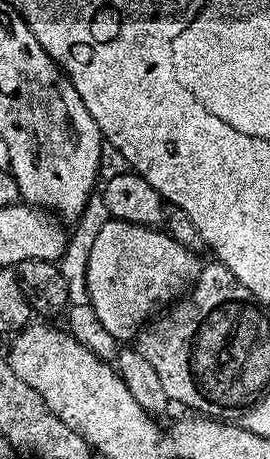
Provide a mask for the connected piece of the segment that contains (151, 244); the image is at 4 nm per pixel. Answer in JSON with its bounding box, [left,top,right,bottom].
[87,220,204,344]

